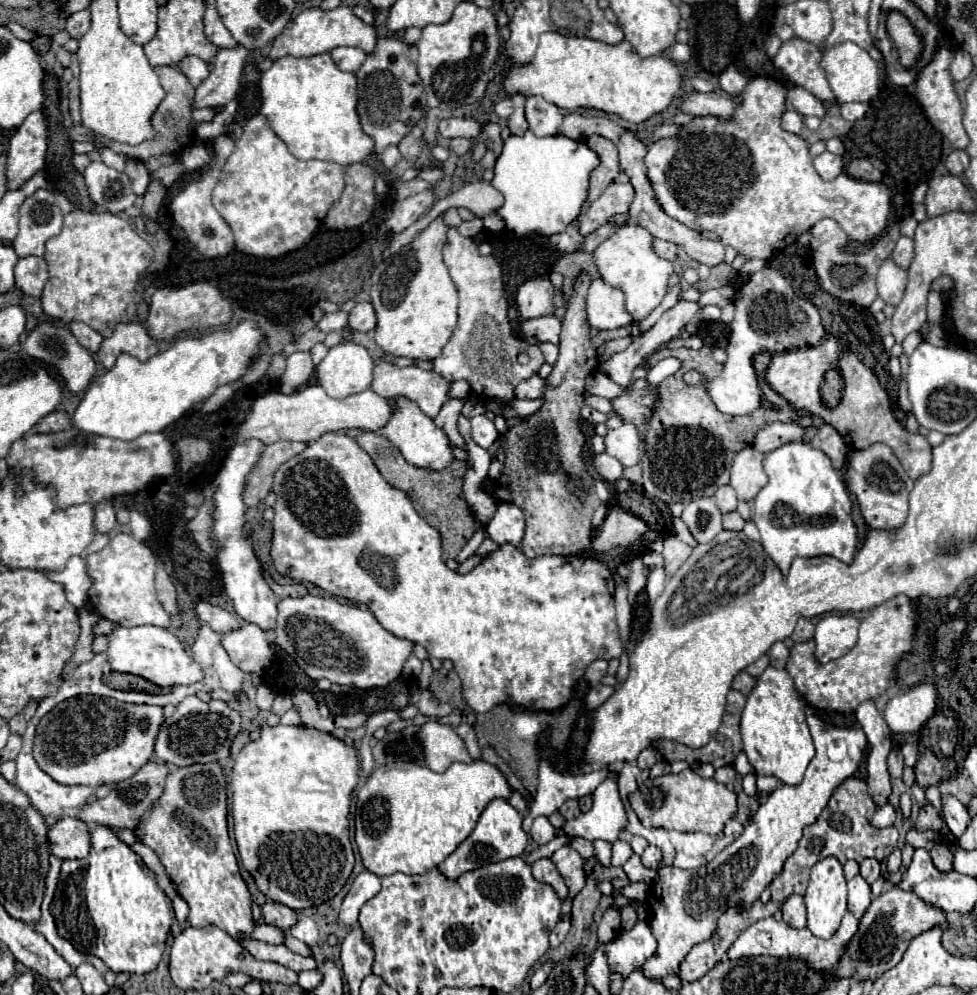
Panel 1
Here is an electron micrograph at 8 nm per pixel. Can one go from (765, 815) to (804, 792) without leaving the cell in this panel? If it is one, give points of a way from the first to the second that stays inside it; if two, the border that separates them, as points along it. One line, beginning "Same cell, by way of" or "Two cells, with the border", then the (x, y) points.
Same cell, by way of (773, 815)

